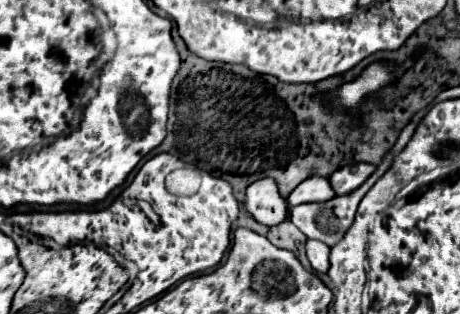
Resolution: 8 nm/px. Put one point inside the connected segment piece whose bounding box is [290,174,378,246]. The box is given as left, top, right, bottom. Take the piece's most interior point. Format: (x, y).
(328, 221)

